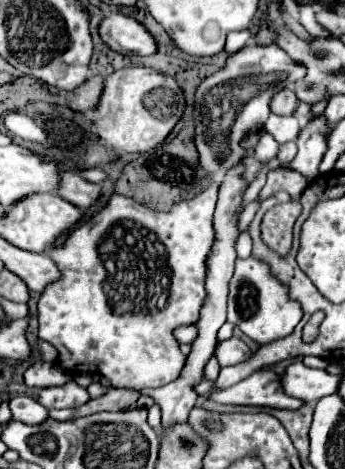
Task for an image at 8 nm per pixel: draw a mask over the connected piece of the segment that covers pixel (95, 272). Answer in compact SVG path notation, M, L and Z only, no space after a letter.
M212 183L206 191L198 193L194 199L182 199L178 203L172 205L170 211L160 213L160 211L152 211L140 203L136 203L134 199L128 199L120 193L112 193L110 201L92 217L84 219L80 225L76 225L66 241L62 245L54 245L48 247L44 253L56 263L58 271L60 271L60 279L56 279L54 283L50 283L38 301L38 337L48 341L50 345L56 347L58 351L58 365L68 371L68 373L100 373L104 377L110 379L110 383L114 387L134 387L134 389L144 389L144 387L162 387L170 381L174 381L182 367L184 367L184 359L186 355L180 353L178 349L178 341L174 339L172 331L178 325L184 323L196 323L198 315L200 315L200 307L204 303L206 291L204 291L204 275L206 275L206 257L214 245L214 211L216 211L216 197L218 197L218 187L220 183Z

